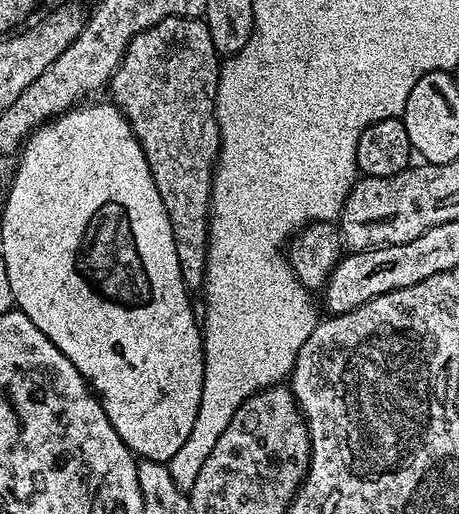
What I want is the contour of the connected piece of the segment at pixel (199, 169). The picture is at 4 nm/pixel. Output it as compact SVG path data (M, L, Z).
M169 16L150 28L143 28L131 38L124 58L108 85L108 92L114 95L111 96L113 103L118 105L118 109L130 123L134 137L144 150L148 170L156 182L156 190L160 190L160 202L164 202L168 222L172 222L172 234L176 242L176 254L180 258L182 277L190 290L201 289L206 275L212 162L217 161L220 147L218 118L214 115L219 71L220 53L214 47L205 19Z

